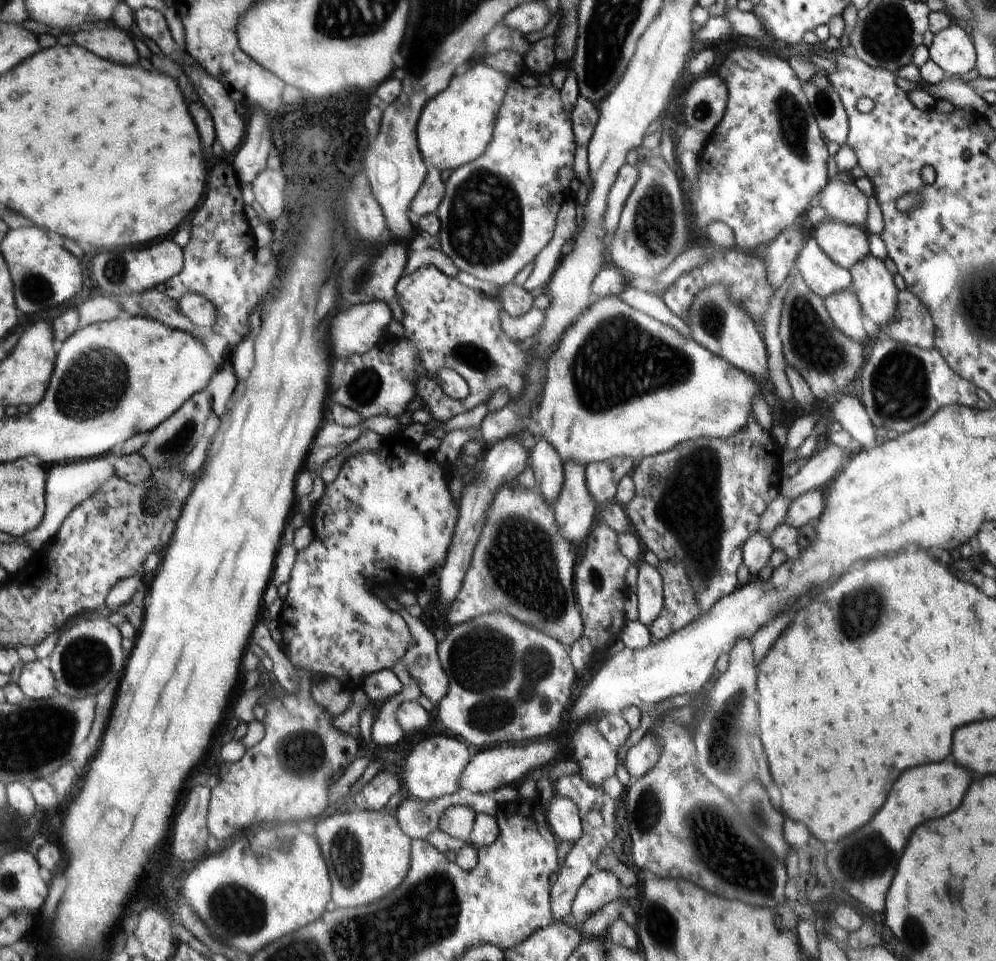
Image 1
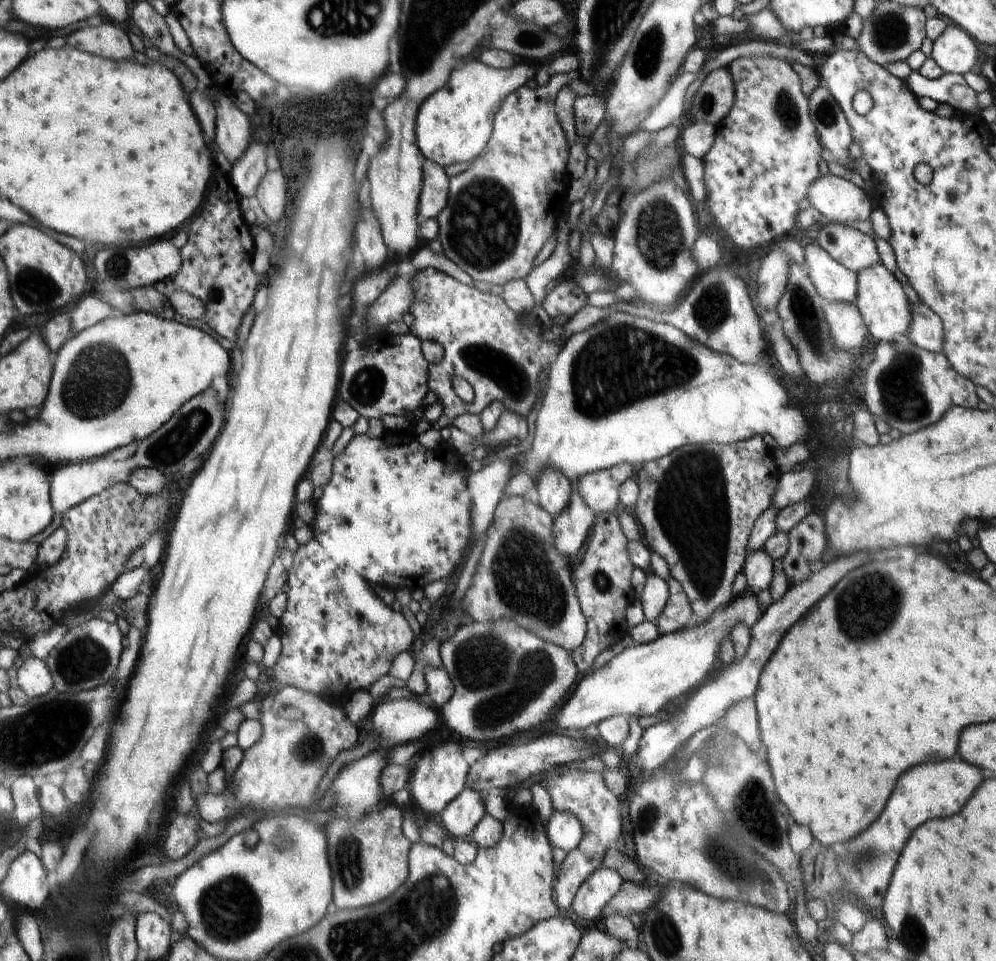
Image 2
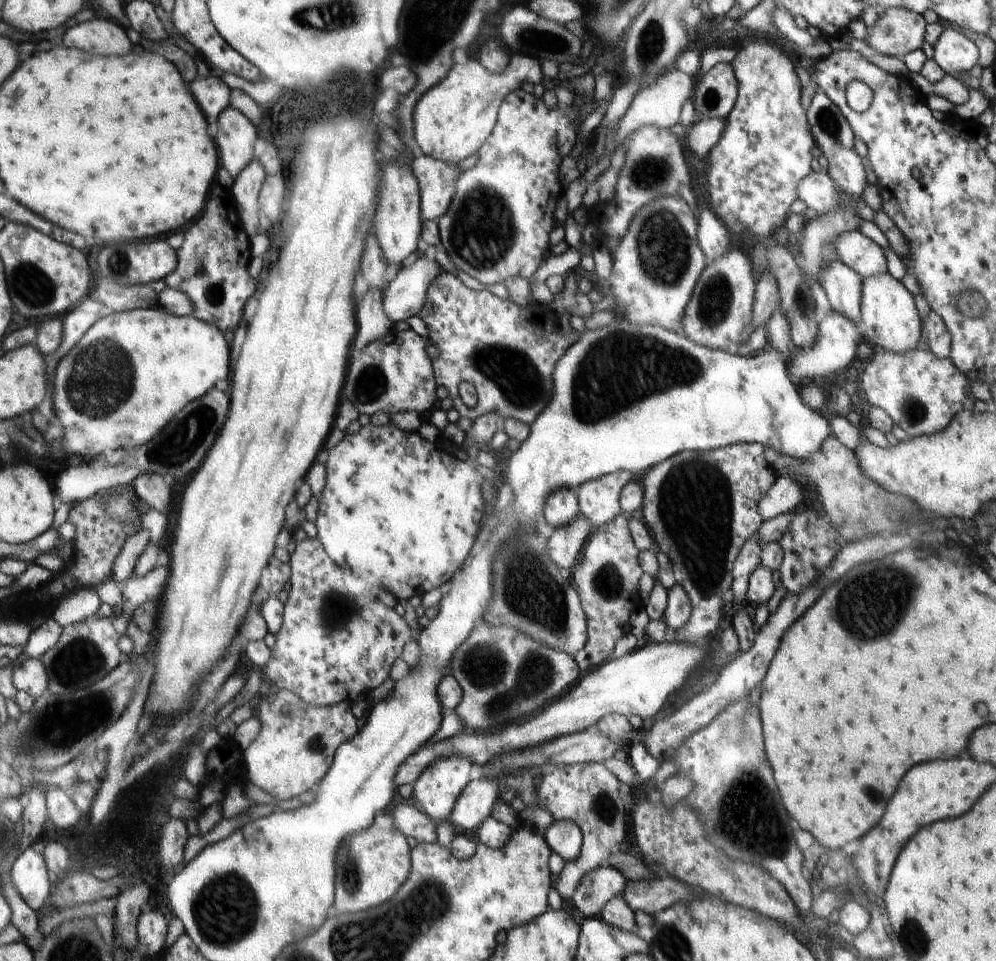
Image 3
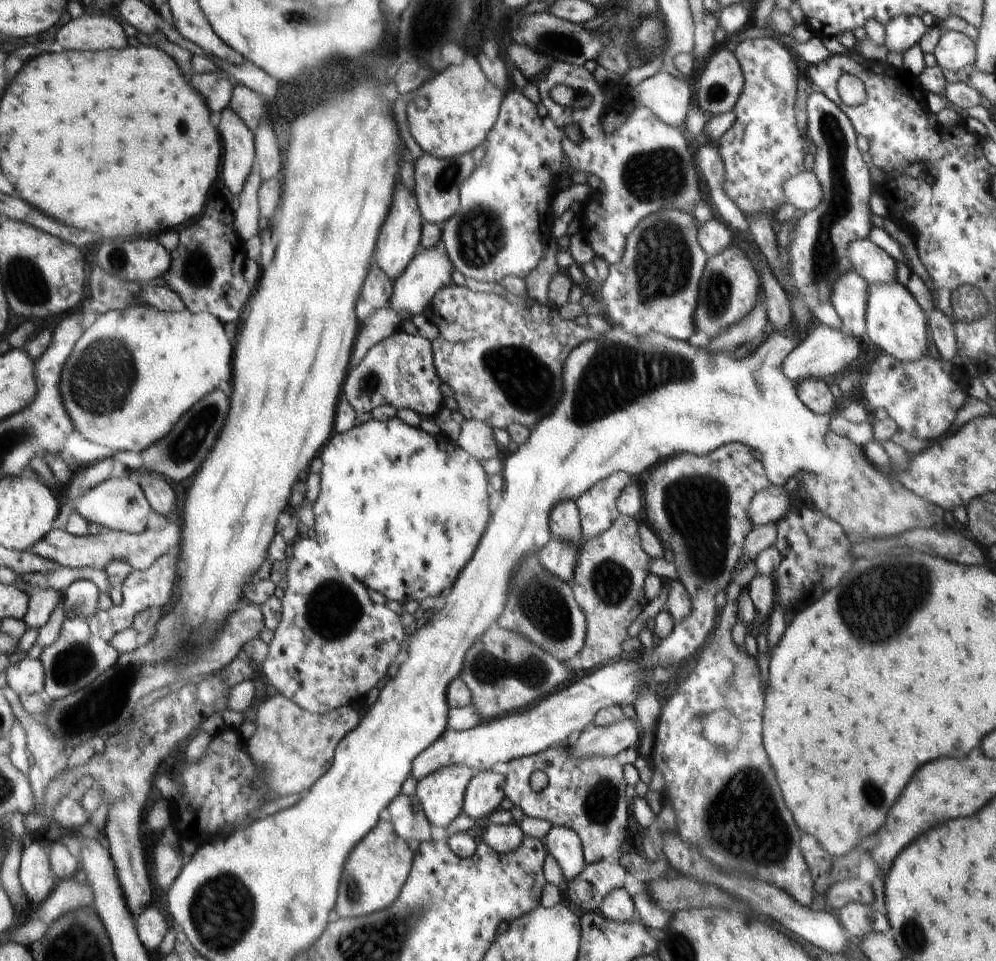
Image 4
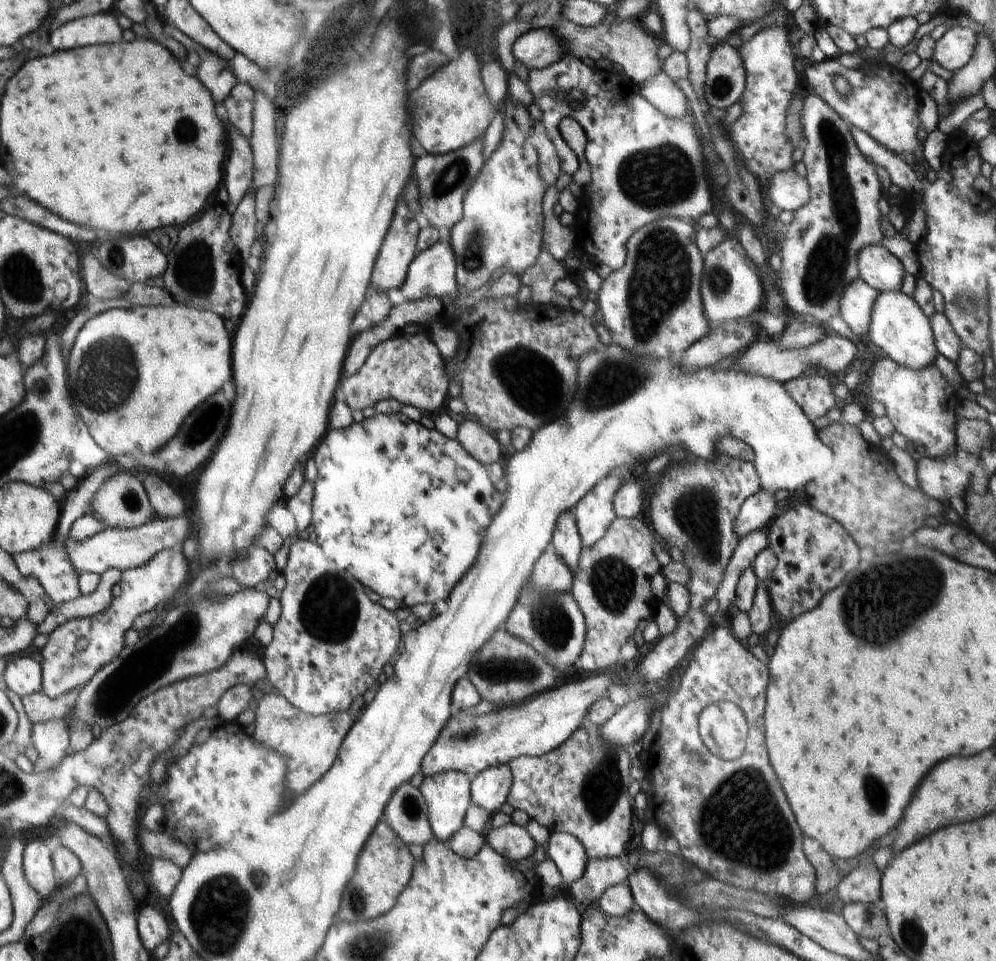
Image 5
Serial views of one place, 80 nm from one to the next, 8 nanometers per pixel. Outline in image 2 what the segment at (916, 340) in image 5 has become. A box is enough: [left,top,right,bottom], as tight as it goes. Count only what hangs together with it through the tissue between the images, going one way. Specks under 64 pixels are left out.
[854,262,910,343]

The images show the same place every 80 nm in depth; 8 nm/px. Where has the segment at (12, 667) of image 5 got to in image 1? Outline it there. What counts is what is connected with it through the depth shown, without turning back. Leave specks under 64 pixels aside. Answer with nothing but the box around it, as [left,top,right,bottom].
[17,661,55,700]

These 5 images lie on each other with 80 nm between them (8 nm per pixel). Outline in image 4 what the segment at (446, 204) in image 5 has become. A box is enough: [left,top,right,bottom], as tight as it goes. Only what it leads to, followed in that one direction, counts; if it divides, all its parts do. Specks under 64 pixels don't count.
[413,153,476,224]

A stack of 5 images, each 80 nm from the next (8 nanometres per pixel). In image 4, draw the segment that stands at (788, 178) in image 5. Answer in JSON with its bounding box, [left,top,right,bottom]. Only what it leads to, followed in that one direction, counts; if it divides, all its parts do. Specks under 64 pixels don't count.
[783,171,823,211]

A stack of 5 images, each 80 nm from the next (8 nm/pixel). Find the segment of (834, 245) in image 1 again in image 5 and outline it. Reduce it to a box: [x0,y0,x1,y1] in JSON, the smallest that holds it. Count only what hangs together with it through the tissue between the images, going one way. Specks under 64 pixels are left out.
[857,243,904,291]

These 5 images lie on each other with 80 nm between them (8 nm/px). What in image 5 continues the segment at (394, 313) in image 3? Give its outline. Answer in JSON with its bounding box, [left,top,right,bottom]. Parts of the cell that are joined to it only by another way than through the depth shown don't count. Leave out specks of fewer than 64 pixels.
[399,230,458,301]

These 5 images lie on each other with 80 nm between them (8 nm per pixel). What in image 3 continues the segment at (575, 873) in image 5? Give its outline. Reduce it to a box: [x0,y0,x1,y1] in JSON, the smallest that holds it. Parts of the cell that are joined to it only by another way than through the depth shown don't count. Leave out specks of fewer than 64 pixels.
[545,820,583,862]

